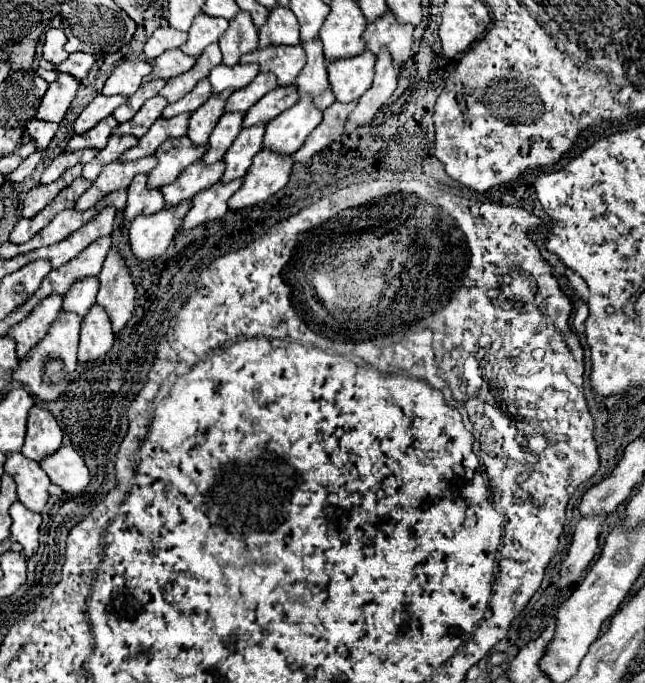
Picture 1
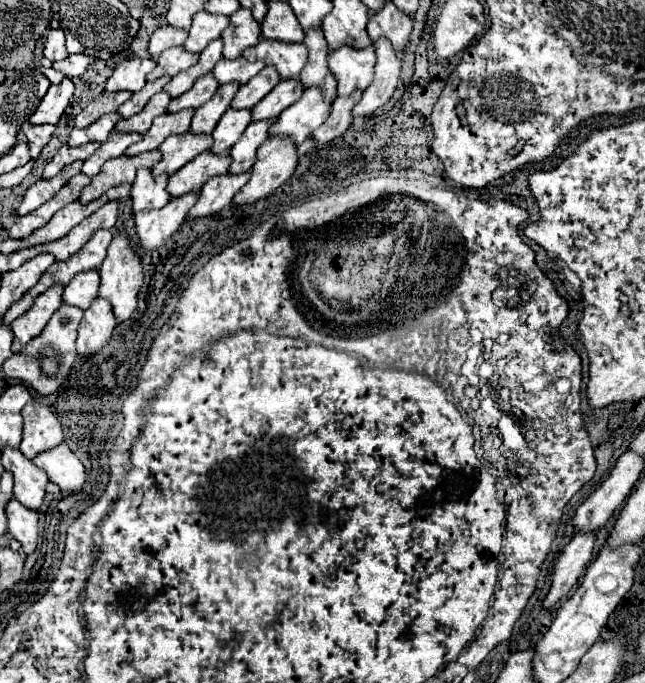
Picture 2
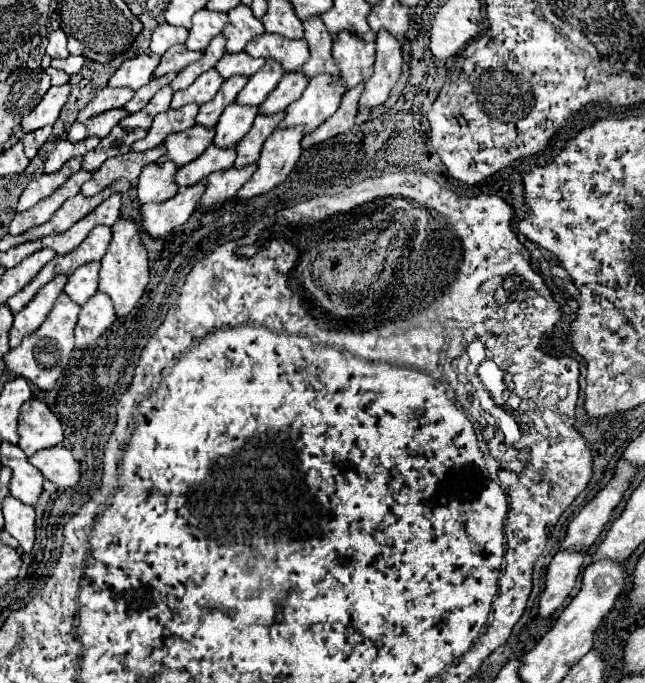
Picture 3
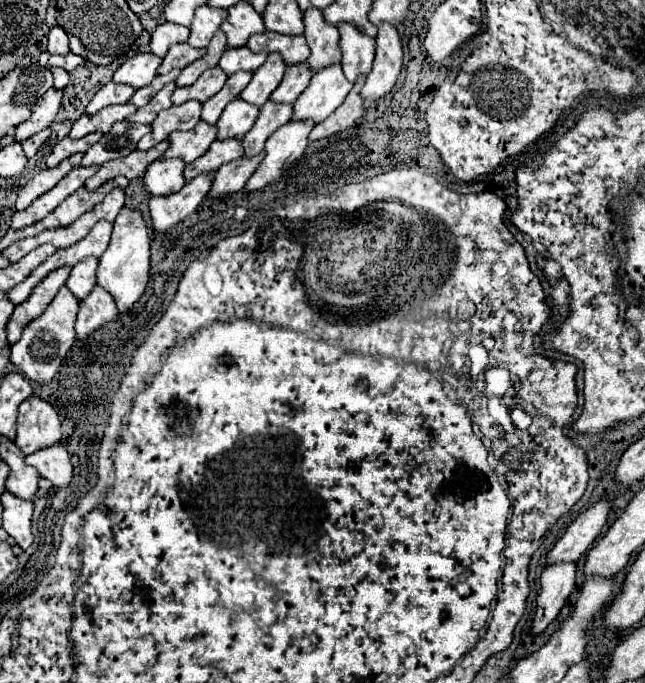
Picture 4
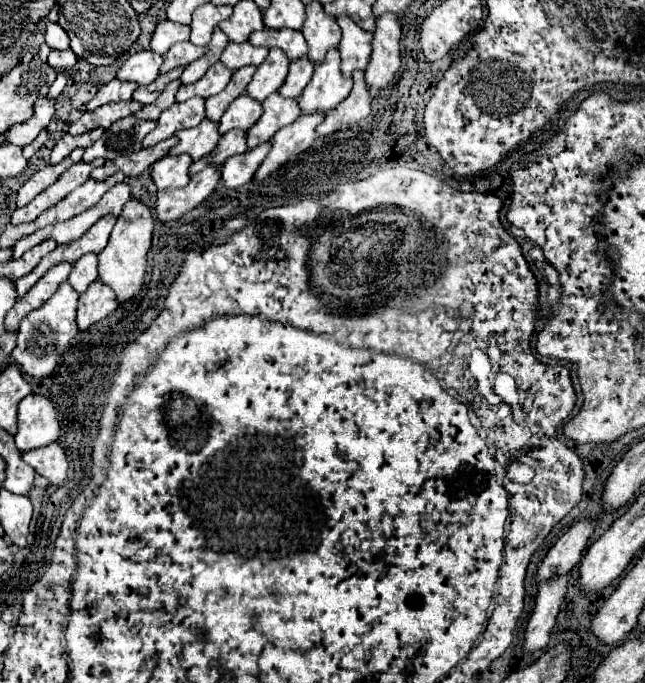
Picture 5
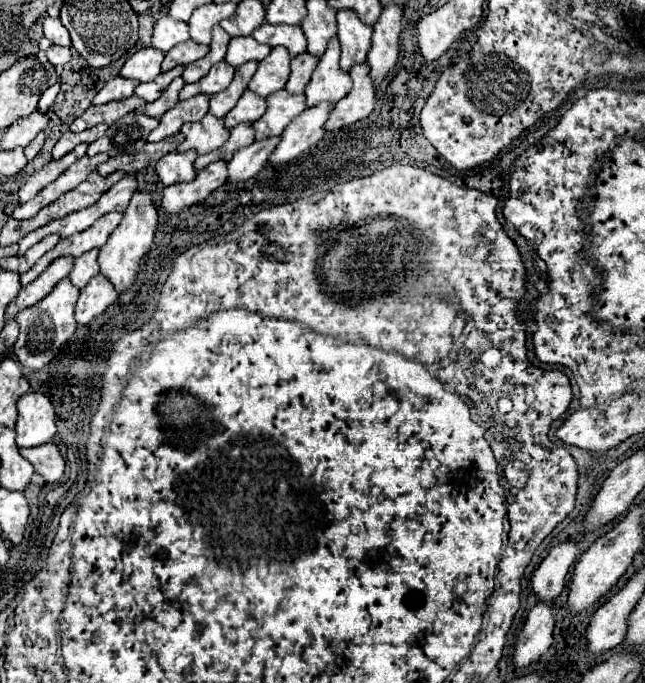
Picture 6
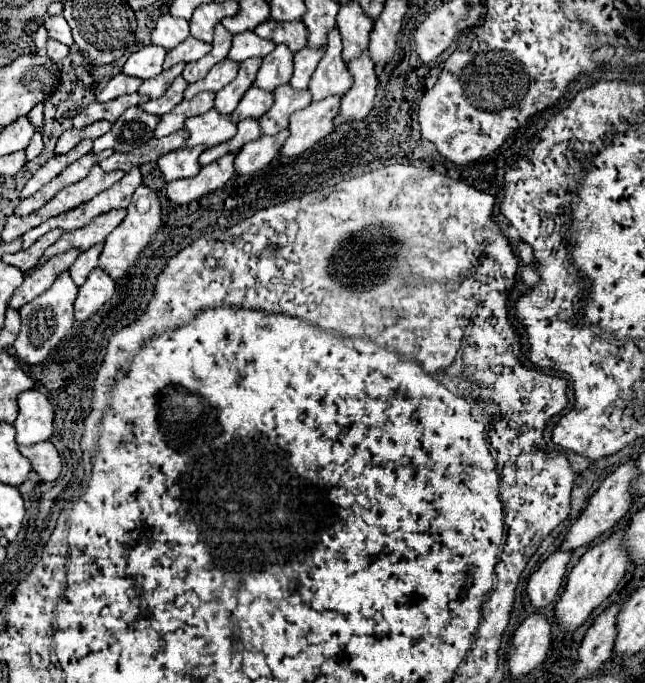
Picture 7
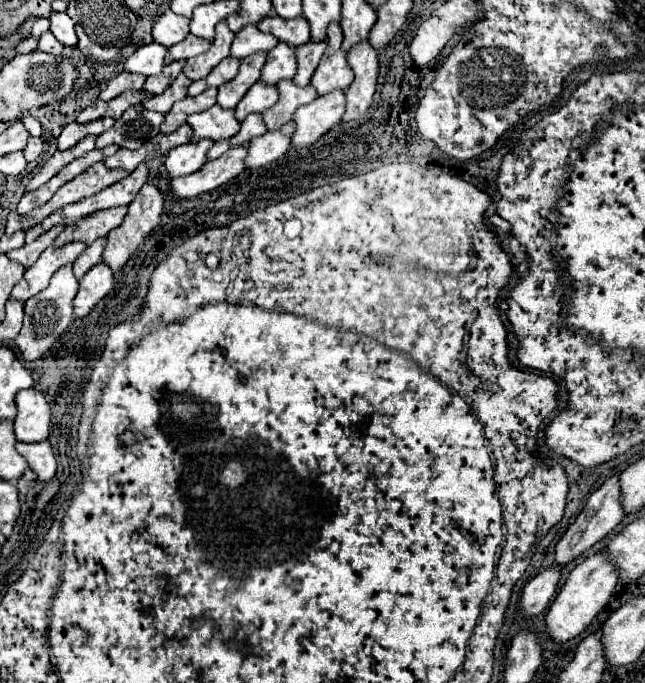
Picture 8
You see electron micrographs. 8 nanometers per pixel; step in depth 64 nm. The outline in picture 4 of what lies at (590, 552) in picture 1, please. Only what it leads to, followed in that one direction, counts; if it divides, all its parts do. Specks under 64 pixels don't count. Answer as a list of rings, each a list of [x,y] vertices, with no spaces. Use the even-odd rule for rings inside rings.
[[[556,562],[544,568],[540,576],[542,592],[536,598],[536,616],[532,622],[534,634],[540,634],[562,610],[566,598],[574,590],[576,580],[576,562]]]

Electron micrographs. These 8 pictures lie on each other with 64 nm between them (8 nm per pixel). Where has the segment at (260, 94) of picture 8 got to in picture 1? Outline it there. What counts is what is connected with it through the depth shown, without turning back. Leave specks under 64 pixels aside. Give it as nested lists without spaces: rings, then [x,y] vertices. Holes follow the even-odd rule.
[[[232,112],[232,114],[224,114],[218,120],[218,124],[214,126],[214,130],[212,130],[210,138],[208,138],[208,150],[202,156],[204,164],[214,164],[214,162],[224,158],[226,150],[230,148],[230,144],[234,142],[238,132],[242,130],[242,126],[240,126],[242,118],[244,118],[244,114]]]

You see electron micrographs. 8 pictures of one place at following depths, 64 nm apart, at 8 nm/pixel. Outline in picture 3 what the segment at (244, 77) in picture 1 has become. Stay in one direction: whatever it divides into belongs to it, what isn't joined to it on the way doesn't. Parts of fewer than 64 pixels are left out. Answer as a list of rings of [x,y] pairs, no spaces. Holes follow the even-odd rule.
[[[224,54],[216,64],[218,74],[228,80],[232,76],[246,76],[250,78],[264,66],[264,58],[248,58],[248,54]]]

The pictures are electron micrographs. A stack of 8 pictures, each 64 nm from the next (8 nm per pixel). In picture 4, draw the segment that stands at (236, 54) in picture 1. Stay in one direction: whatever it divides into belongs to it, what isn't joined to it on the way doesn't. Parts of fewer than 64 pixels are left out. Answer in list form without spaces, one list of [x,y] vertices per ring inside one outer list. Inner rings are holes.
[[[238,2],[232,6],[232,10],[228,10],[228,18],[224,20],[222,30],[228,36],[228,48],[240,48],[246,46],[252,34],[260,34],[266,28],[260,14],[256,14],[248,2]]]

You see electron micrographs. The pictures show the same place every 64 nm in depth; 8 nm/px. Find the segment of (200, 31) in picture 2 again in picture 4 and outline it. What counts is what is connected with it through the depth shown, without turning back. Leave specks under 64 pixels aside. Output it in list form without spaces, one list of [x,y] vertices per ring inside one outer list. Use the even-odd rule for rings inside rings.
[[[200,6],[194,14],[192,26],[190,26],[190,38],[188,44],[194,48],[206,48],[212,40],[214,32],[222,26],[226,18],[226,10],[214,10],[208,6]]]

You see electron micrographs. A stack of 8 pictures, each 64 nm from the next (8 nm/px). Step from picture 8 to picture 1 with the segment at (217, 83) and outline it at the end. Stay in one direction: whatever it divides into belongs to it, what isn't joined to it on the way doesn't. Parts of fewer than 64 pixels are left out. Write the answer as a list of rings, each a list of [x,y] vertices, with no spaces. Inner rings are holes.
[[[200,80],[192,92],[188,92],[184,98],[180,98],[180,100],[174,102],[174,104],[168,104],[168,106],[162,110],[162,118],[172,118],[172,116],[178,116],[178,114],[184,114],[184,112],[192,114],[192,112],[196,112],[210,96],[212,96],[212,94],[210,94],[208,80]]]

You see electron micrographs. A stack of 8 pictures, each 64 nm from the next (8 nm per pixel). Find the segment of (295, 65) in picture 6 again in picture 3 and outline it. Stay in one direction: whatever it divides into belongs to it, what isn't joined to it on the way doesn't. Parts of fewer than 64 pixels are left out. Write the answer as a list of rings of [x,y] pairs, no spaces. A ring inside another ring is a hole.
[[[300,72],[284,74],[278,86],[268,94],[268,98],[258,106],[258,114],[276,114],[286,110],[288,104],[298,100],[308,86],[308,80]]]

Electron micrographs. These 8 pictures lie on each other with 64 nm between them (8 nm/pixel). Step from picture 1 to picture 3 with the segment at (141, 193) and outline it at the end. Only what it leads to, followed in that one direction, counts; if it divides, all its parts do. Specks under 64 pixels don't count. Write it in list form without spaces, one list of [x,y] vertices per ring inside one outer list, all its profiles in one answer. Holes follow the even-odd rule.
[[[164,162],[162,166],[158,164],[146,164],[140,172],[136,192],[138,192],[138,202],[140,206],[154,202],[162,204],[168,198],[172,198],[178,190],[176,184],[172,184],[172,174],[178,166],[172,166],[172,162]]]

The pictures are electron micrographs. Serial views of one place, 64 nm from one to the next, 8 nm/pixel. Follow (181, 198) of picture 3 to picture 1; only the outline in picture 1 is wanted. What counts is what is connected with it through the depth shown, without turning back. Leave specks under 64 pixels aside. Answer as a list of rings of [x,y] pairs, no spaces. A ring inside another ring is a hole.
[[[190,202],[174,206],[172,210],[164,208],[152,218],[134,218],[128,238],[130,250],[138,262],[154,262],[170,246],[174,234],[182,226],[182,218],[190,210]]]

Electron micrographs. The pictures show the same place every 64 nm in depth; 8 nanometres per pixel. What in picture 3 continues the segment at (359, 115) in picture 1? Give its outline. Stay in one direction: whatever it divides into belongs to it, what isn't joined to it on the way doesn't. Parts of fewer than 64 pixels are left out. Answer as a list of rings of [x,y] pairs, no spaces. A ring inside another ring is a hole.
[[[380,32],[376,36],[376,64],[374,76],[366,82],[366,88],[360,96],[358,108],[376,108],[382,106],[390,90],[400,78],[402,68],[402,48],[388,32]]]

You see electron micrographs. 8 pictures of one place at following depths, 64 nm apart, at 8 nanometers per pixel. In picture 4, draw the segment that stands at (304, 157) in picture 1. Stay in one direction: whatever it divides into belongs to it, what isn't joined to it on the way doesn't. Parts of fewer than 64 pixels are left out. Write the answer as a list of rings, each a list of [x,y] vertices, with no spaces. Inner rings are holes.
[[[358,78],[354,88],[350,90],[346,100],[342,102],[342,106],[336,112],[332,112],[324,122],[316,124],[316,128],[308,136],[310,142],[316,142],[320,138],[332,136],[336,132],[344,132],[344,130],[354,126],[354,122],[364,114],[364,102],[360,98],[360,88],[362,86],[364,86],[364,78]]]

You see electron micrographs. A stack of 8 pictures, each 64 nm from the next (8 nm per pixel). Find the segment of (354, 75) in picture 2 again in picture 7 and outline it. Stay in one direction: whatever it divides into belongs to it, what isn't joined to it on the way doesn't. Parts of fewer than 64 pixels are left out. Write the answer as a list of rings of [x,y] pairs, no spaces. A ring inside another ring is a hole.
[[[348,2],[344,6],[340,6],[338,12],[338,30],[342,34],[342,60],[350,62],[352,58],[362,56],[362,52],[368,50],[368,42],[370,42],[370,32],[372,32],[372,20],[368,16],[364,16],[364,12],[360,12],[360,6],[356,6],[356,2]]]

